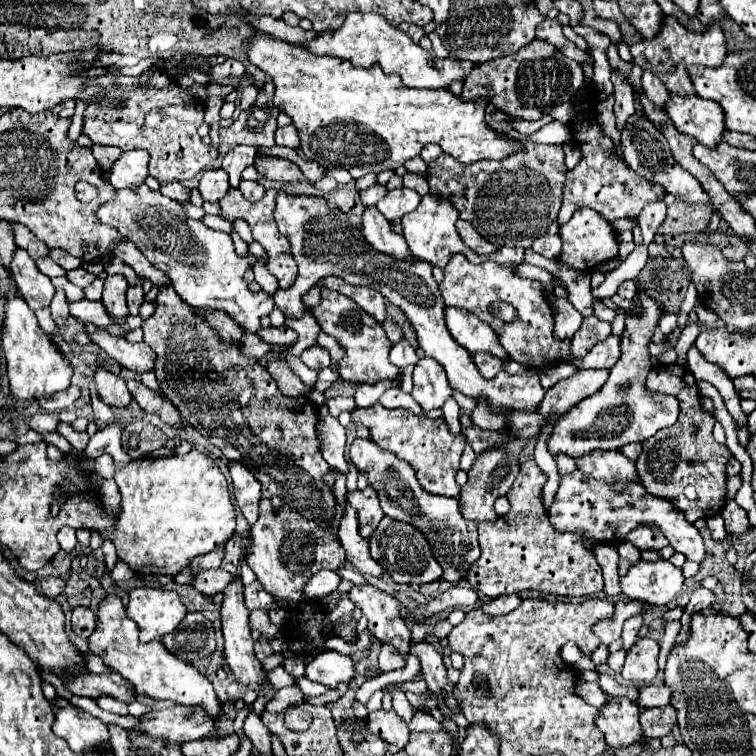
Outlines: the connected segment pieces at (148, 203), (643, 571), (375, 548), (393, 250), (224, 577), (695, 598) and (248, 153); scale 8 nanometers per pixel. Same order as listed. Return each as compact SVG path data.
M146 184L138 190L116 190L116 198L102 202L96 216L102 224L116 228L122 236L130 238L158 270L168 274L178 296L190 306L226 310L246 328L246 332L252 334L258 332L260 318L272 312L272 296L266 292L250 292L242 280L244 272L256 262L256 258L252 254L236 254L230 234L210 230L200 220L188 218L182 206L176 200L162 196L162 192L150 190Z
M640 560L620 578L620 588L626 598L642 600L652 606L668 606L680 594L682 586L682 570L672 566L668 560Z
M384 516L378 524L378 528L372 532L372 536L368 538L370 542L370 554L372 558L392 576L394 582L398 584L408 584L408 586L422 586L422 584L430 584L430 582L438 582L442 578L442 568L438 564L438 560L432 554L432 546L430 542L424 538L424 534L406 524L406 522L398 522L392 520L388 516Z
M376 206L364 208L362 234L364 234L366 242L380 252L386 252L386 254L396 256L396 258L410 256L406 240L392 230L390 222L386 222L386 218L382 218L382 214L378 214Z
M218 568L218 570L204 570L196 574L193 586L206 596L216 596L218 592L224 592L228 582L232 582L232 574Z
M700 586L700 588L696 588L696 590L692 592L690 602L688 602L688 606L686 606L686 610L684 610L682 618L680 618L680 622L682 622L682 634L678 636L678 640L682 640L684 632L688 630L688 620L690 620L690 614L694 614L694 612L702 612L702 610L710 608L710 606L714 604L714 600L716 600L714 592L712 592L712 590L706 590L706 588L702 588L702 586Z
M234 146L224 158L222 158L222 164L224 164L224 170L228 172L230 176L230 186L232 188L238 188L238 182L240 182L240 172L254 164L254 156L256 156L256 148L254 146Z

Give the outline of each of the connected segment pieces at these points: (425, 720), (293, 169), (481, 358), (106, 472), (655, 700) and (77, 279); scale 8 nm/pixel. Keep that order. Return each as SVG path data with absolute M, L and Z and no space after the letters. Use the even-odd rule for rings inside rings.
M414 714L414 718L412 718L412 722L408 724L408 728L410 728L412 732L428 730L428 732L446 732L446 734L448 734L448 730L446 730L438 720L434 720L434 716L430 716L430 714Z
M256 156L256 168L264 178L270 180L282 180L282 182L296 182L296 180L304 180L300 168L286 160L286 158L278 158L278 156Z
M478 352L478 354L474 354L472 358L474 358L474 364L478 366L480 374L482 374L486 380L492 380L492 378L502 370L502 360L498 360L498 356L494 356L494 354Z
M102 454L96 460L96 474L102 478L112 478L114 476L114 464L112 464L112 456L110 454Z
M662 684L662 686L642 686L638 704L642 708L668 706L670 704L670 696L672 696L672 690L666 684Z
M74 268L74 270L68 270L68 272L66 272L66 278L68 278L72 284L76 284L76 286L80 286L80 288L86 288L88 284L92 284L92 280L94 280L94 274L86 272L84 268Z

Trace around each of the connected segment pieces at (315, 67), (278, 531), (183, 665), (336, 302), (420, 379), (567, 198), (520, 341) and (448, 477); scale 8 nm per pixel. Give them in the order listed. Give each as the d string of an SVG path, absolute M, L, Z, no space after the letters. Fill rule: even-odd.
M268 34L254 36L248 60L272 78L276 86L274 104L282 112L292 116L292 124L298 128L302 152L324 168L346 168L352 178L378 174L390 168L396 170L398 166L404 166L408 160L416 158L428 142L438 144L446 154L462 164L472 164L480 160L504 160L510 154L524 150L522 142L510 138L506 132L498 132L488 126L488 98L462 100L462 96L452 94L448 88L408 88L402 84L402 78L398 74L384 74L382 70L378 70L378 66L366 70L356 68L350 60L342 60L336 56L314 56L304 46L292 46Z
M270 498L260 500L260 516L250 528L246 564L254 570L264 590L270 592L276 600L286 598L294 600L298 606L308 604L308 600L302 596L302 586L308 582L308 578L322 568L338 570L344 560L344 550L330 528L322 528L310 520L300 518L294 510L288 510L288 506L276 514Z
M106 594L100 600L100 604L98 604L98 626L96 626L96 630L94 630L94 634L90 636L88 642L90 642L88 652L102 656L102 660L114 672L122 674L130 684L134 684L138 696L150 696L150 698L156 698L156 700L174 700L174 702L180 702L180 704L202 704L210 716L222 716L222 706L216 700L216 692L214 692L214 688L212 688L212 684L210 684L210 680L206 676L202 676L192 664L174 658L164 648L162 642L156 640L156 642L150 642L150 644L142 644L138 640L138 626L134 626L134 620L128 618L126 608L122 604L122 598L118 594Z
M322 290L322 298L320 298L320 304L314 306L312 310L312 316L316 318L316 322L320 324L322 332L334 336L342 350L344 350L344 368L340 368L340 376L344 380L350 380L350 382L368 382L368 384L374 384L374 382L380 382L380 380L392 380L400 374L400 370L396 366L390 364L388 360L388 352L392 348L392 344L388 342L386 334L384 334L384 328L380 322L376 322L372 316L368 316L354 300L338 294L338 292L332 292L332 290Z
M420 358L414 368L414 400L422 410L442 408L444 400L452 394L452 388L446 380L446 372L432 358Z
M584 102L582 106L576 106L576 116L570 122L570 130L574 130L574 138L582 150L582 162L566 174L564 182L564 200L558 214L558 224L564 224L572 218L574 210L578 208L592 208L598 210L608 222L616 218L634 218L640 214L640 210L654 200L660 200L662 194L666 194L660 186L654 186L646 182L640 174L630 170L624 162L620 162L612 154L612 140L606 138L592 114L592 104Z
M454 254L444 268L444 282L440 284L440 294L446 306L464 308L476 314L480 320L488 322L500 346L508 352L508 356L528 370L546 372L554 364L572 364L578 368L580 358L572 356L572 340L556 340L554 338L554 312L548 304L542 284L538 280L526 280L514 274L514 264L496 264L496 262L480 262L472 264L466 260L464 254ZM494 302L508 302L516 308L516 318L512 322L504 322L494 316L492 304Z
M374 404L370 408L352 410L352 422L370 428L372 440L380 448L406 460L414 468L418 482L426 492L442 496L458 496L460 486L456 482L456 472L460 468L460 456L468 444L468 438L464 432L462 434L450 432L444 418L428 418L424 414L416 416L406 408L388 410L382 404Z

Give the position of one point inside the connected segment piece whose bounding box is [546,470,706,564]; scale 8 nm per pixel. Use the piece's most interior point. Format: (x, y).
(592, 509)

